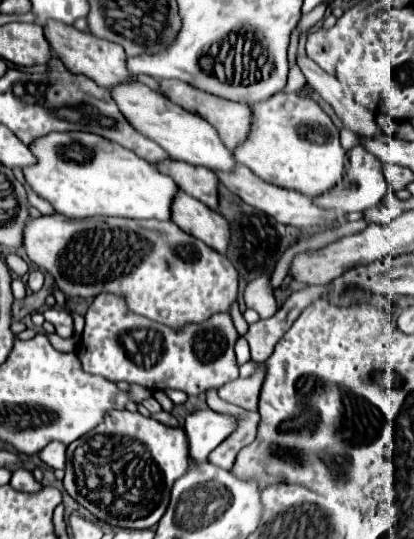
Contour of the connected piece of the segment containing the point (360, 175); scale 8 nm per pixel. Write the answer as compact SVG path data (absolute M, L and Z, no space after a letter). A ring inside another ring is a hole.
M356 145L354 149L348 151L350 157L350 165L348 165L348 173L346 177L334 187L330 189L330 193L324 193L320 197L316 197L318 205L326 205L330 209L338 209L344 213L354 213L354 211L366 211L372 205L380 203L382 197L386 195L386 177L382 173L382 161L378 161L378 157L374 157L370 151L366 151L362 145Z

